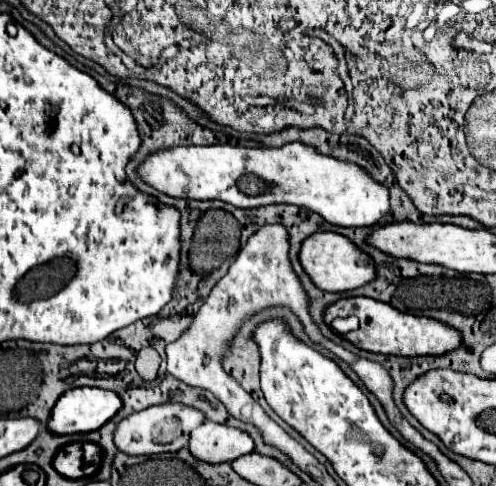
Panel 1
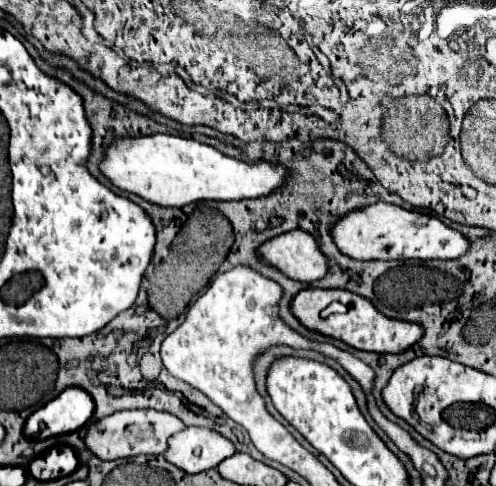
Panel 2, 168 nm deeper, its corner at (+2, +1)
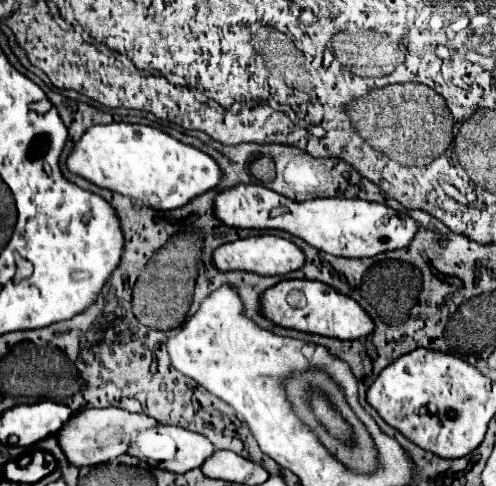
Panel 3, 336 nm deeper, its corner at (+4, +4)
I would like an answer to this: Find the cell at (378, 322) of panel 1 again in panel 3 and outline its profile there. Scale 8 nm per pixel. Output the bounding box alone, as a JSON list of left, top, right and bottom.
[261,280,375,340]

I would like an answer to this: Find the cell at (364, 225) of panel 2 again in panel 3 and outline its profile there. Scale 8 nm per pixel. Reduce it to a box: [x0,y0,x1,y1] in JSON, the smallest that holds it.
[215,182,419,258]

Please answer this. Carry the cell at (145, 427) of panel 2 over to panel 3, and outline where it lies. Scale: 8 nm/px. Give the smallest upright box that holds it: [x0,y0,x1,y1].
[59,408,159,466]

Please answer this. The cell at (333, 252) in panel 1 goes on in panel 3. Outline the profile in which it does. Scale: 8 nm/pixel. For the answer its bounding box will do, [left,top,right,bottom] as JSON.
[213,234,305,274]

